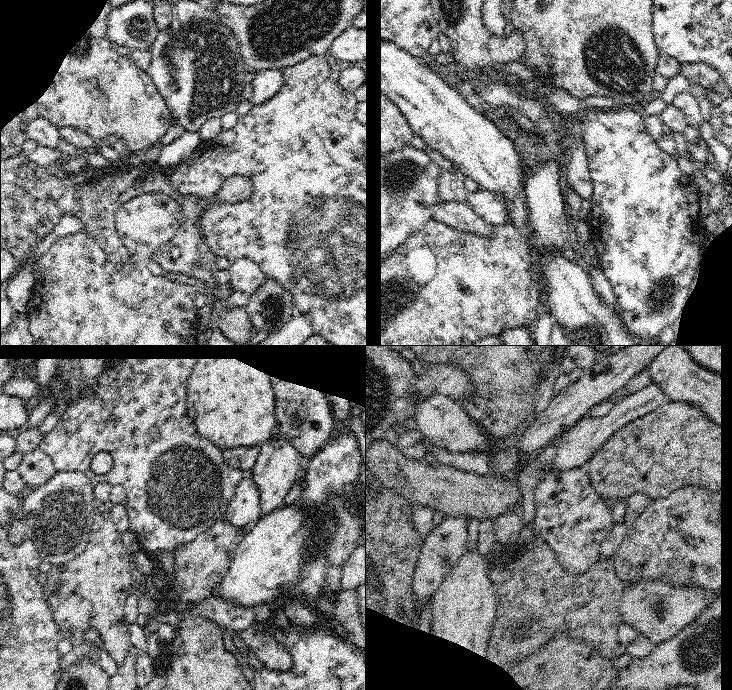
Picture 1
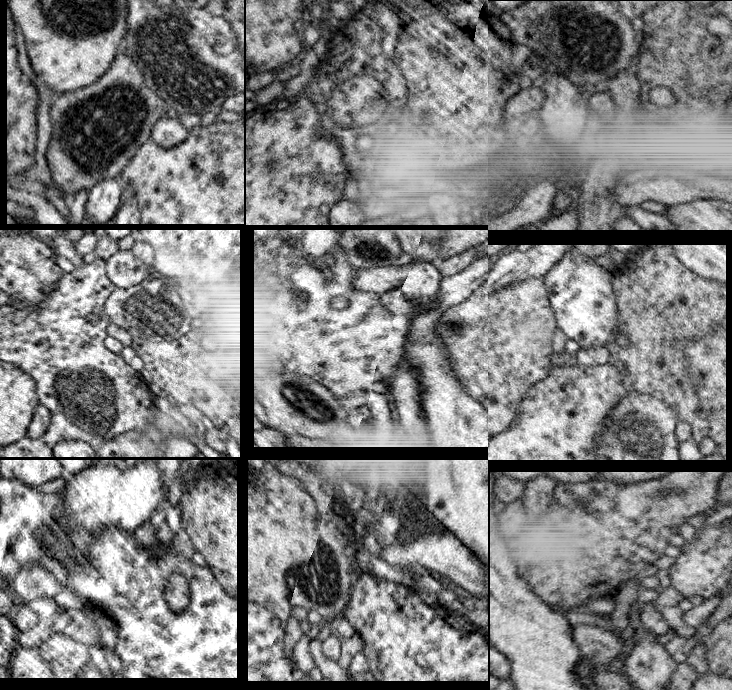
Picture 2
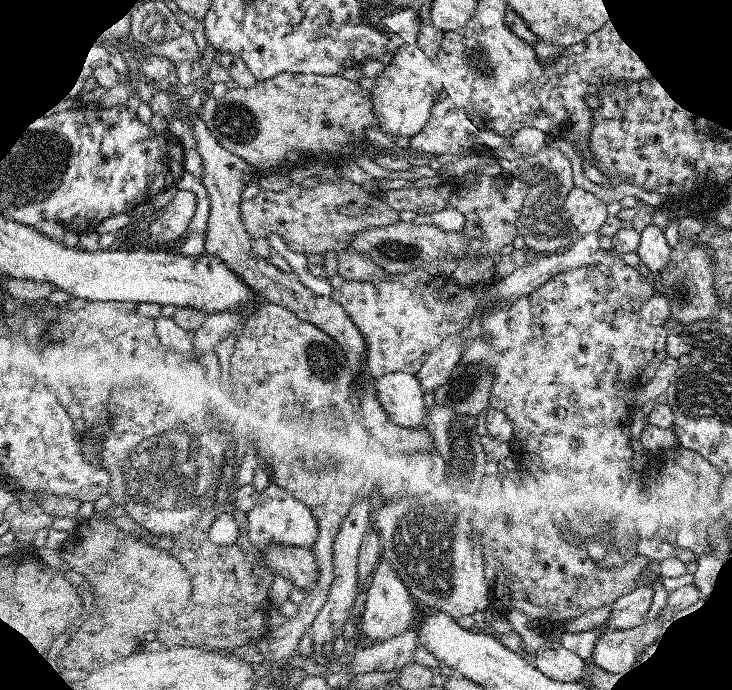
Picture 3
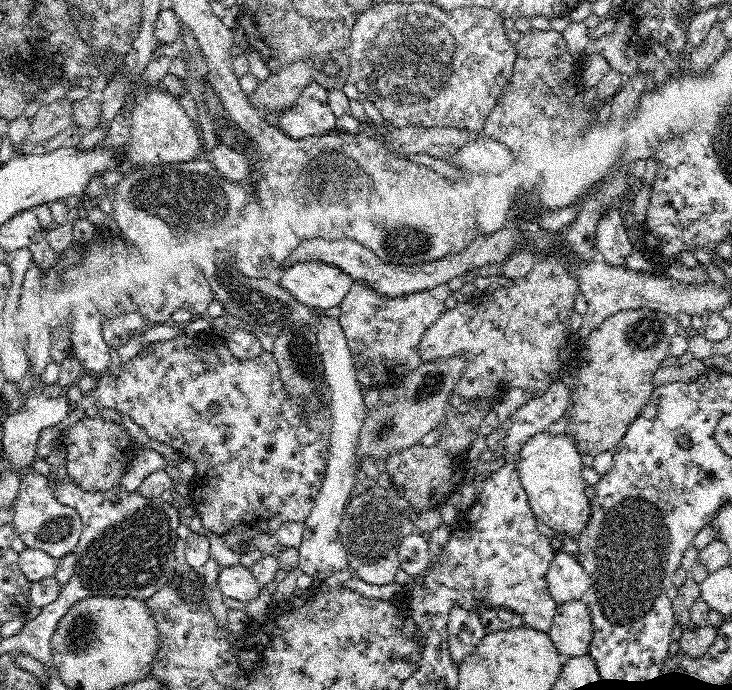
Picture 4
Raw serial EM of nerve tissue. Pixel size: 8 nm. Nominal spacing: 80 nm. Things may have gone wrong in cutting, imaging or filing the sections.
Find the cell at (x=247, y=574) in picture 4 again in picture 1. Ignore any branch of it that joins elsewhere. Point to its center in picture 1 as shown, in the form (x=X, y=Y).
(x=355, y=45)

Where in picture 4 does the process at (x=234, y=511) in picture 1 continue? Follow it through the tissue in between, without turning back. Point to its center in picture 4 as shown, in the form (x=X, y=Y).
(x=567, y=581)

